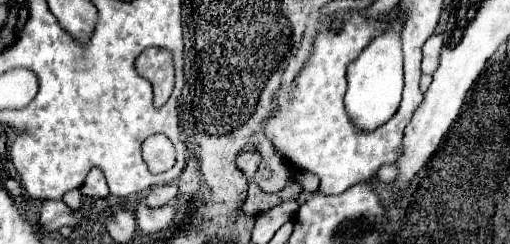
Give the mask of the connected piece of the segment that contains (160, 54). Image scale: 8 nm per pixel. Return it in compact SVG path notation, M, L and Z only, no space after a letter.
M147 48L135 60L137 72L143 74L153 84L155 92L155 106L161 108L167 98L171 96L175 76L173 76L173 58L171 52L165 48Z

